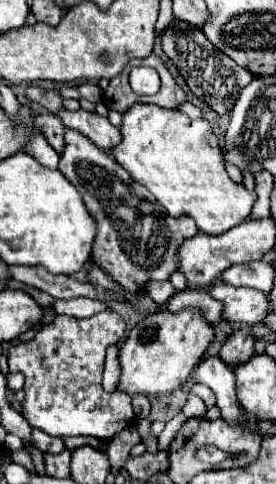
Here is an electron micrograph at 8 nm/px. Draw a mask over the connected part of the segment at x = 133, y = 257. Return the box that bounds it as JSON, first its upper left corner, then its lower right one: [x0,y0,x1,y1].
[58,130,198,294]

